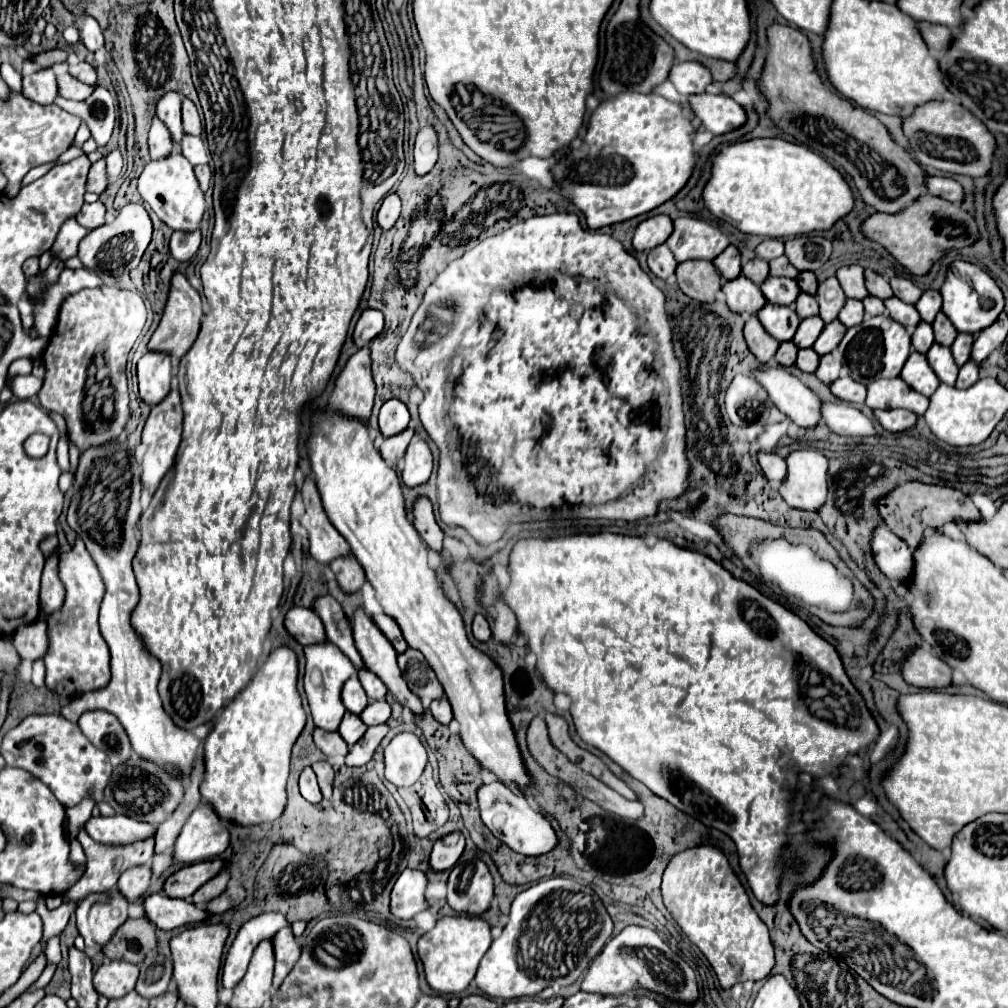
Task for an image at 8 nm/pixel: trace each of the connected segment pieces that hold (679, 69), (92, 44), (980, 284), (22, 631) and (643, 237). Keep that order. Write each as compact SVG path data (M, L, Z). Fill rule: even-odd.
M674 63L672 71L670 71L670 81L674 83L674 87L678 89L680 95L696 95L696 93L704 93L706 87L714 81L712 73L708 67L704 67L702 63Z
M84 15L82 21L84 21L82 41L84 41L86 49L92 51L92 53L98 51L98 49L102 49L102 47L104 47L104 35L102 35L102 29L100 29L98 21L92 19L92 17L88 17L88 15Z
M966 261L952 263L940 293L944 299L942 311L954 323L954 327L962 333L974 335L974 333L984 331L986 327L990 327L998 319L998 315L1004 309L1004 293L998 287L998 283L986 271L982 271L978 265L972 265Z
M38 619L34 623L20 625L14 637L10 635L10 641L24 661L42 659L48 651L48 623Z
M656 215L642 221L634 233L634 249L636 251L650 251L656 245L662 245L672 235L672 219L668 215Z

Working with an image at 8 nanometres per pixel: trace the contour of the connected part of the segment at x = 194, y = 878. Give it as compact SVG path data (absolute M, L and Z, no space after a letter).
M220 859L186 865L164 881L164 893L172 899L188 899L194 895L196 889L200 889L208 879L212 879L212 875L218 875L222 867L224 863Z

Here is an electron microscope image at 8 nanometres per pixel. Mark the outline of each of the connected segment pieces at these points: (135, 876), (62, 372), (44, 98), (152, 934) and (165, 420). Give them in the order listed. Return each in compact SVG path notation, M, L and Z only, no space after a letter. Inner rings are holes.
M136 865L136 867L126 869L120 875L118 887L120 887L120 891L124 891L124 895L128 895L128 899L134 901L146 893L146 889L150 885L150 877L152 877L150 865Z
M118 287L84 289L64 299L60 305L58 323L42 359L46 365L44 385L38 393L40 405L46 411L60 413L68 425L70 439L80 451L92 443L116 439L128 421L128 387L126 387L126 357L136 343L146 323L146 305L136 291ZM100 355L108 365L108 387L98 393L86 391L88 367Z
M42 69L42 71L36 71L32 75L24 75L22 77L22 95L34 103L50 105L58 95L54 71Z
M146 917L128 919L104 945L102 953L108 959L122 959L130 963L142 963L144 955L156 949L156 927Z
M176 389L170 391L168 399L164 403L158 403L152 407L150 417L146 421L146 427L142 431L142 445L146 447L144 461L142 461L142 485L154 495L158 489L162 477L168 473L168 469L174 465L174 457L180 445L180 435L182 435L182 407L180 407L180 393Z

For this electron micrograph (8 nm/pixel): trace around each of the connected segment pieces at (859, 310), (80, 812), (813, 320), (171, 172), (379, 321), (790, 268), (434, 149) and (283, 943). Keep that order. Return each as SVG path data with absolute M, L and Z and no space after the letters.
M848 299L844 309L840 311L838 319L846 325L846 327L854 327L864 319L864 305L858 299Z
M86 797L86 799L82 799L82 803L78 803L76 807L66 809L66 823L68 823L68 837L70 837L70 839L76 839L76 837L78 837L78 831L80 831L80 827L90 819L94 805L96 805L96 803L92 801L92 797Z
M808 317L808 319L804 319L802 323L800 323L800 327L798 327L798 331L796 331L796 335L794 335L794 343L796 343L796 347L812 347L814 345L814 341L820 337L820 333L822 333L822 329L824 329L824 321L820 319L820 317Z
M172 153L172 157L168 159L150 161L138 179L138 191L142 199L152 207L152 211L158 215L158 219L166 223L170 229L186 231L186 233L200 229L206 211L204 193L198 187L192 165L188 163L188 159L184 159L184 155Z
M366 309L354 329L354 343L358 349L366 347L374 337L378 337L384 329L384 315L376 309Z
M782 255L780 259L774 259L770 261L770 275L774 277L790 277L790 279L796 279L800 271L796 271L796 267L788 261L786 255Z
M426 125L416 135L414 167L418 175L426 175L438 161L438 133L432 125Z
M286 927L284 931L278 931L276 937L272 937L272 941L276 943L276 971L274 971L274 989L278 989L282 985L282 981L286 979L288 971L292 971L292 967L296 965L296 961L300 959L300 943L296 941L294 933L290 927Z

